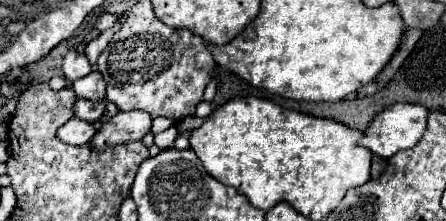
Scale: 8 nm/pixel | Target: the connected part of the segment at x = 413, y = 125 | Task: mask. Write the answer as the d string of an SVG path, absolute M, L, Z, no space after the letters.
M392 105L384 109L366 129L360 145L370 149L382 159L390 159L394 153L412 149L420 141L426 129L428 109L422 105Z

